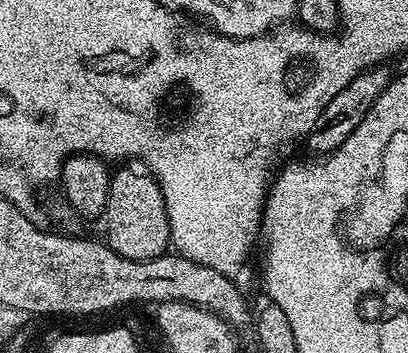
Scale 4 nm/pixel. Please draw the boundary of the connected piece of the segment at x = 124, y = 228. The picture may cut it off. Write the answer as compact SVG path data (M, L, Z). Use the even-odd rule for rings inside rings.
M122 166L110 178L105 243L125 260L151 260L171 247L168 210L164 206L162 188L149 170L141 166Z

